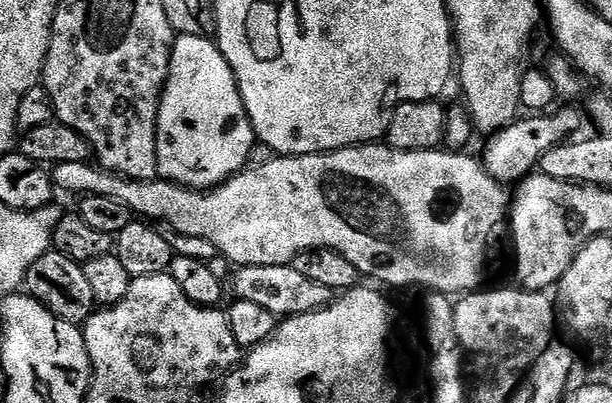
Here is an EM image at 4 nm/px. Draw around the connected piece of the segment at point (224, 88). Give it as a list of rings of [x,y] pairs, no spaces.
[[[177,34],[173,40],[173,51],[169,61],[169,75],[165,81],[165,88],[161,92],[161,103],[157,109],[157,173],[166,182],[174,182],[176,186],[188,186],[191,190],[212,190],[214,186],[220,186],[228,178],[240,174],[246,169],[248,154],[255,141],[253,126],[246,116],[245,106],[242,104],[241,94],[238,92],[237,81],[227,64],[216,41],[209,36],[191,36],[190,34]]]

